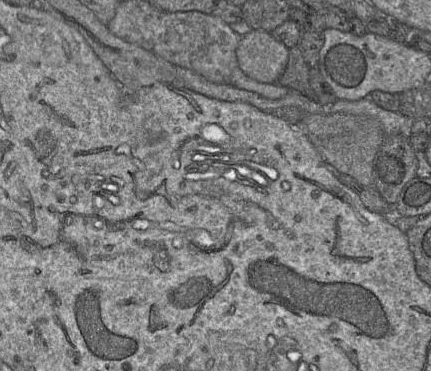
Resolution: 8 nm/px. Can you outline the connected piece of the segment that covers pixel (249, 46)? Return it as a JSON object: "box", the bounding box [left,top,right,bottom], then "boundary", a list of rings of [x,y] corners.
{"box":[236,29,289,83],"boundary":[[[252,29],[241,36],[236,56],[247,76],[262,83],[276,83],[287,66],[289,48],[270,32]]]}

